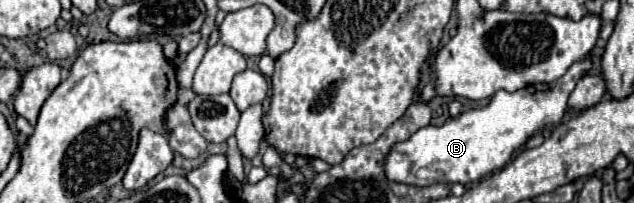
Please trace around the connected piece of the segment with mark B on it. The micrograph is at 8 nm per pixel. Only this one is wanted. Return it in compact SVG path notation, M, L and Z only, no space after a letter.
M591 59L577 61L569 71L543 87L525 87L521 91L497 91L489 105L481 109L469 109L457 117L445 119L443 125L425 125L409 139L391 147L385 157L383 171L393 183L405 183L415 187L427 187L437 183L475 183L493 171L499 171L513 159L513 155L533 137L537 131L555 127L563 121L567 99L575 89L581 75L591 69Z

